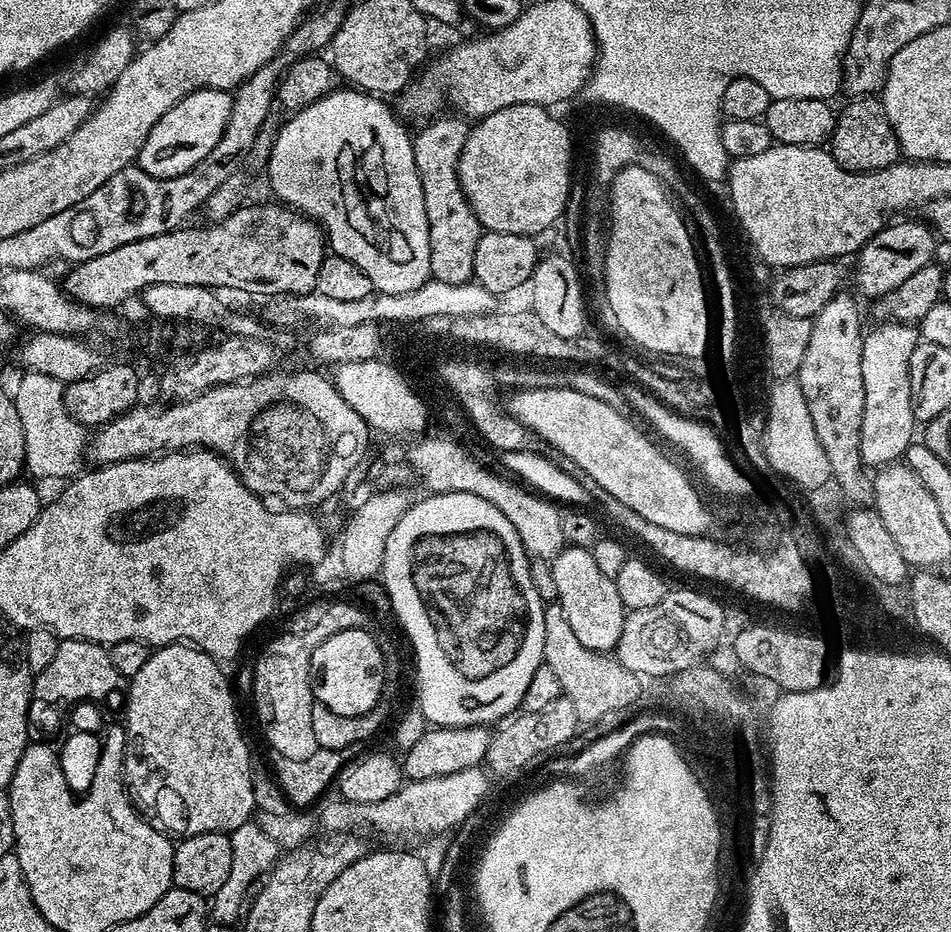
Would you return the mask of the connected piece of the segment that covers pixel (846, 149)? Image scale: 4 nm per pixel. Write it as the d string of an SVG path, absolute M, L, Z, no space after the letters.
M875 95L857 96L847 102L849 104L844 109L839 109L832 131L832 156L851 172L877 172L897 163L902 156L900 143L890 126L890 118L886 118L883 99Z

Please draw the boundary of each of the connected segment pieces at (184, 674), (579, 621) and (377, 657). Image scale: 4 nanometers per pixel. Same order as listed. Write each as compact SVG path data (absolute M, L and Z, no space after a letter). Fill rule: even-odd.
M181 642L157 647L149 655L146 666L130 678L126 732L131 737L131 747L137 748L144 760L127 765L128 795L145 820L176 838L207 832L231 834L251 821L257 811L252 785L254 757L248 753L248 744L236 717L236 700L220 668L223 667L213 656Z
M565 546L550 563L552 566L552 573L554 574L556 600L562 606L566 622L570 622L570 630L574 630L574 635L578 638L578 642L594 652L611 653L613 649L615 649L616 643L619 641L619 635L622 634L626 615L626 609L622 602L622 598L618 598L615 579L606 574L602 574L602 570L598 570L598 566L594 566L592 553L586 548Z
M342 630L342 634L326 638L310 658L308 681L313 701L334 710L334 714L366 714L377 707L385 689L383 654L375 635L366 630Z

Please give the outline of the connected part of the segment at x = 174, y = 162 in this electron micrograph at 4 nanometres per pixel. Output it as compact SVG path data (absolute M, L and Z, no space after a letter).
M200 88L182 98L182 102L166 110L166 114L158 118L154 130L150 130L140 151L138 166L154 178L174 178L198 166L198 162L202 162L202 158L206 158L206 154L210 154L214 146L218 146L218 138L222 138L226 130L226 122L232 109L232 97L231 91Z

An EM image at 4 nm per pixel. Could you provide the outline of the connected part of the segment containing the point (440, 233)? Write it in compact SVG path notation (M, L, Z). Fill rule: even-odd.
M444 114L439 118L429 119L421 128L424 129L420 133L415 133L412 149L426 202L426 222L430 230L431 279L450 284L467 284L473 279L474 250L478 250L482 235L478 218L472 213L464 191L460 189L460 175L456 169L470 124L459 115Z

